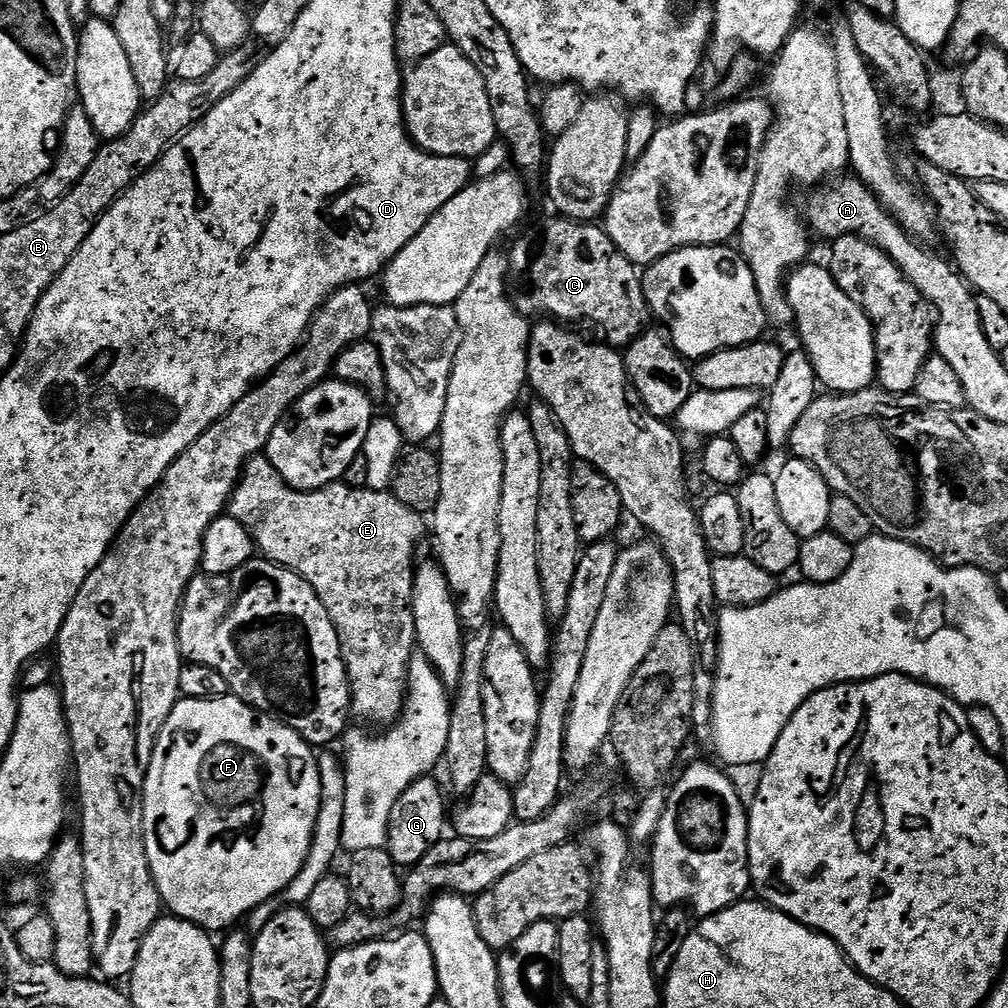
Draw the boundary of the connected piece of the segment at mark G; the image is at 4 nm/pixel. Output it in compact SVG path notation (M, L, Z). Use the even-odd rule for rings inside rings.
M435 775L421 776L394 802L394 810L390 810L388 823L388 858L393 865L404 870L411 870L419 864L422 858L439 840L445 839L444 823L449 823L450 808L444 805L444 792L435 780ZM404 867L404 868L403 868Z

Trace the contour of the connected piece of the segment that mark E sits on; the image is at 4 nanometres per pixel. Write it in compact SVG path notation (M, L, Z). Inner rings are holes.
M257 454L244 465L244 470L240 474L240 481L237 482L235 490L232 492L232 499L228 501L226 509L227 515L232 516L252 536L253 545L262 551L263 559L272 561L273 564L281 564L283 568L288 568L292 572L298 573L301 578L313 588L326 610L330 614L330 622L334 622L338 642L342 650L344 665L348 671L348 685L352 691L352 716L365 725L384 724L380 726L391 726L400 717L400 712L404 708L404 697L408 694L408 664L411 662L414 653L417 651L416 627L414 626L414 614L412 613L412 578L414 569L417 567L416 547L420 544L424 532L426 536L426 520L421 513L416 512L410 506L398 502L398 498L393 496L391 491L374 492L367 486L351 488L345 482L327 484L325 488L316 488L313 492L303 492L297 488L292 488L274 470L274 466L269 462L267 455Z

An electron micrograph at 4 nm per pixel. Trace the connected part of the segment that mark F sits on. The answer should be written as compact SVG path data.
M229 694L217 700L176 701L174 710L166 718L150 758L150 766L144 783L144 841L146 858L150 862L152 879L165 909L173 917L189 920L209 934L223 933L231 929L235 920L243 921L260 903L279 894L298 877L303 864L310 854L312 835L316 832L320 803L322 802L322 782L319 776L317 753L293 728L266 712L257 712L244 701Z

